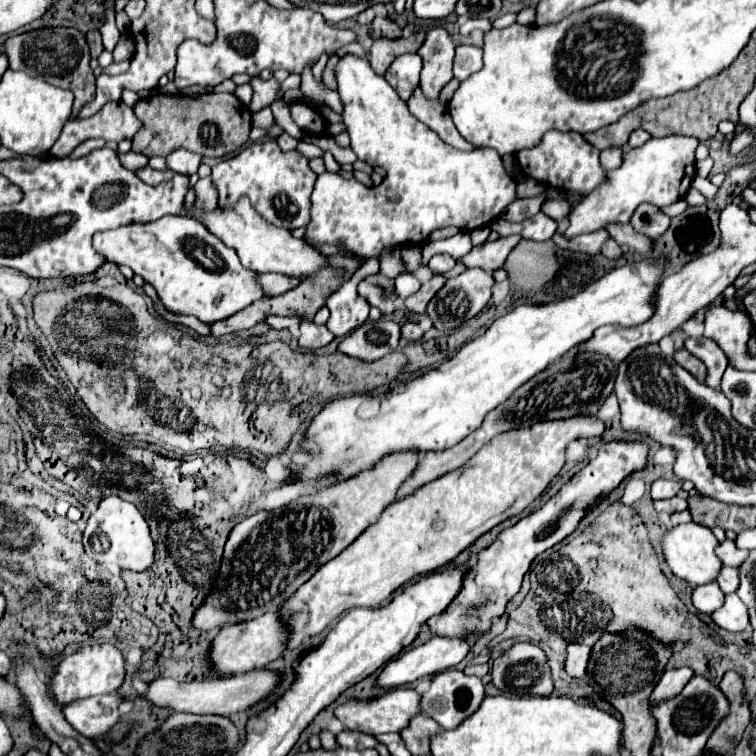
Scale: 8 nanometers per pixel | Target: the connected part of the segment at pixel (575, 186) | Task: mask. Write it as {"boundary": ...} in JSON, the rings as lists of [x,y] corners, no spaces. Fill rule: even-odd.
{"boundary":[[[549,131],[537,147],[519,151],[519,165],[527,175],[539,177],[545,185],[553,185],[557,189],[573,189],[579,195],[587,195],[605,181],[605,169],[601,167],[599,153],[601,151],[591,147],[591,143],[587,143],[581,133]]]}

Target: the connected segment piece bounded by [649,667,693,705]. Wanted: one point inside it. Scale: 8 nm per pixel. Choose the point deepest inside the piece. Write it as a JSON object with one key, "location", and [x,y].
{"location":[672,681]}

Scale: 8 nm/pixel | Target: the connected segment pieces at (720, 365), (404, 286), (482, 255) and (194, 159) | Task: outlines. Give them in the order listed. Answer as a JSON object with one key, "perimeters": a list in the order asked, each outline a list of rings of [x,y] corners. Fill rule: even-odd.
{"perimeters":[[[[689,337],[685,341],[685,349],[691,351],[691,355],[699,357],[705,365],[707,365],[707,385],[709,387],[719,387],[719,381],[723,377],[723,371],[727,367],[727,355],[723,355],[723,349],[713,341],[713,339],[707,339],[707,337]]],[[[405,271],[399,277],[395,277],[395,291],[399,293],[399,299],[405,299],[405,297],[413,295],[419,287],[421,287],[421,281],[413,273]]],[[[511,235],[511,237],[501,237],[497,241],[485,241],[483,245],[473,247],[471,253],[463,257],[463,263],[467,267],[481,267],[485,271],[495,271],[505,265],[507,255],[513,251],[513,247],[521,241],[521,235]]],[[[177,149],[171,155],[167,155],[167,167],[171,171],[187,175],[187,177],[197,173],[199,165],[201,165],[201,157],[191,153],[191,151],[187,151],[187,149]]]]}

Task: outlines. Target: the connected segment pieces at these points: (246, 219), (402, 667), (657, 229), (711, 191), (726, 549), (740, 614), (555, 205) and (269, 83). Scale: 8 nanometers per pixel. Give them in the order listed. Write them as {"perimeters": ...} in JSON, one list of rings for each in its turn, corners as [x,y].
{"perimeters":[[[[243,197],[233,209],[217,207],[213,213],[203,213],[195,207],[193,211],[195,219],[203,219],[207,229],[217,235],[227,247],[234,249],[243,263],[243,267],[259,273],[283,273],[289,277],[297,277],[299,281],[307,279],[307,275],[315,275],[315,271],[321,271],[323,267],[331,267],[327,263],[327,255],[317,251],[313,245],[309,245],[305,239],[293,237],[291,231],[275,227],[267,223]]],[[[431,637],[427,643],[411,649],[409,653],[403,653],[395,659],[391,659],[379,673],[377,677],[377,687],[381,689],[395,689],[401,685],[409,685],[425,675],[437,675],[439,671],[451,669],[457,663],[461,663],[465,659],[465,655],[469,653],[469,641],[461,641],[461,639],[445,639],[445,637]]],[[[643,203],[631,217],[631,225],[635,227],[635,231],[657,239],[661,237],[669,225],[671,225],[671,217],[667,217],[659,207],[651,205],[651,203]]],[[[698,175],[693,178],[691,187],[699,190],[707,199],[712,199],[719,189],[719,187],[713,185],[708,178],[702,178]]],[[[723,541],[717,549],[715,549],[715,555],[723,561],[723,565],[729,565],[729,567],[741,567],[741,563],[745,563],[749,551],[739,551],[739,547],[735,547],[735,541]]],[[[735,593],[725,595],[725,605],[719,611],[711,613],[711,617],[721,629],[727,629],[727,631],[743,631],[749,627],[747,607]]],[[[553,199],[553,201],[545,201],[543,207],[541,207],[541,211],[543,211],[545,215],[549,215],[551,219],[559,221],[559,219],[563,219],[563,217],[569,215],[571,205],[569,205],[567,201],[563,201],[563,199]]],[[[254,76],[249,83],[254,91],[248,106],[252,113],[258,112],[262,108],[271,105],[275,100],[283,98],[283,94],[279,93],[279,82],[273,77],[266,81],[259,76]]]]}

